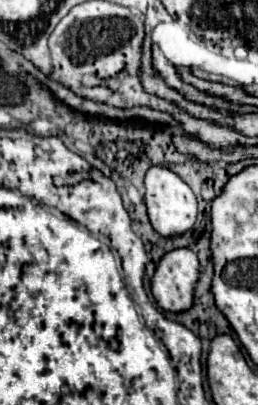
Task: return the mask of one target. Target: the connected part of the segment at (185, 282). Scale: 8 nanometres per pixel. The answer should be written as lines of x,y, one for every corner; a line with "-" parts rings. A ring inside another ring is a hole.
190,248
166,252
150,278
152,296
168,312
182,312
192,306
192,292
198,280
198,258

